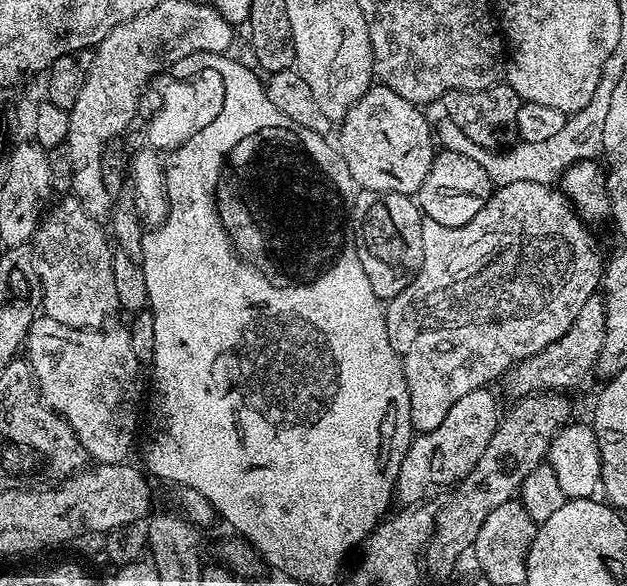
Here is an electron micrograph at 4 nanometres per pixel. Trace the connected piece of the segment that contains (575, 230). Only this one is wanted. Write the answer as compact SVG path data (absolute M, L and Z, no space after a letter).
M512 181L512 185L504 185L497 188L491 194L490 200L468 221L463 227L449 227L440 225L428 218L422 220L422 236L424 237L424 261L420 265L420 273L404 289L404 293L397 295L395 299L385 304L386 328L388 329L388 341L392 341L392 349L402 361L402 372L408 385L408 401L410 402L410 416L415 432L421 433L436 429L444 417L448 417L448 409L460 401L460 397L472 393L476 389L493 384L493 379L501 380L510 368L520 361L548 349L552 341L560 341L568 329L572 329L572 321L580 309L589 299L595 298L602 282L604 270L604 255L598 252L598 243L590 236L591 228L582 222L570 200L562 194L561 190L545 183L533 183L532 181Z

